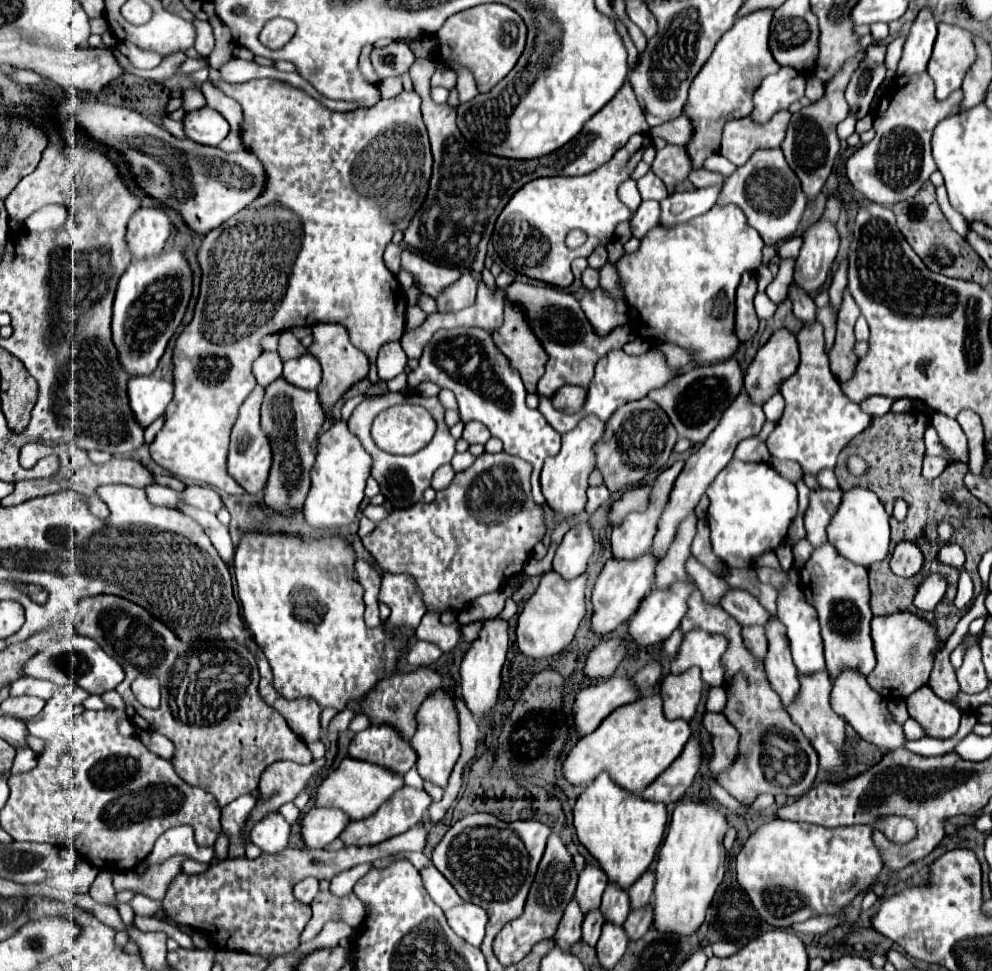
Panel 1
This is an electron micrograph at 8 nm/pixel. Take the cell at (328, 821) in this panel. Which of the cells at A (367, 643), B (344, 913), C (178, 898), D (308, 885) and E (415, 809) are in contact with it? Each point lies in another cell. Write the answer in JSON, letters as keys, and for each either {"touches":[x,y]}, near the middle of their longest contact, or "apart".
{"A":"apart","B":"apart","C":{"touches":[315,849]},"D":"apart","E":{"touches":[343,828]}}

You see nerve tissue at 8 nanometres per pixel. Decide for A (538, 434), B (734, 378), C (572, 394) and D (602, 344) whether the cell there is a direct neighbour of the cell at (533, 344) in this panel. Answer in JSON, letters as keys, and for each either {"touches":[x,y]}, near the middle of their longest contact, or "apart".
{"A":{"touches":[508,362]},"B":"apart","C":"apart","D":{"touches":[534,334]}}

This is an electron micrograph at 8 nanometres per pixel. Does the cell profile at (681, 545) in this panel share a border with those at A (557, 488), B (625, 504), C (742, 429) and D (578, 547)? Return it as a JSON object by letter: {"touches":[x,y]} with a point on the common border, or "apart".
{"A":"apart","B":"apart","C":{"touches":[675,536]},"D":"apart"}

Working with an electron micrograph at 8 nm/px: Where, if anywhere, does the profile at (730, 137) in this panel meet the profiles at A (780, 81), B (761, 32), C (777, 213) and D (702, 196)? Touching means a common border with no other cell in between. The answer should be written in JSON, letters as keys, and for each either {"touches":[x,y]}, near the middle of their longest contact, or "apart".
{"A":{"touches":[769,118]},"B":{"touches":[723,128]},"C":{"touches":[755,150]},"D":"apart"}

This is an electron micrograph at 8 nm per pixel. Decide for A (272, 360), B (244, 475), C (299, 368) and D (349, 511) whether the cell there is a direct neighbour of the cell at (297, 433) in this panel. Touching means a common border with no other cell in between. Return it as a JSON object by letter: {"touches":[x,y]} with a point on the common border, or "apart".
{"A":{"touches":[272,381]},"B":{"touches":[270,444]},"C":{"touches":[296,386]},"D":{"touches":[311,468]}}

